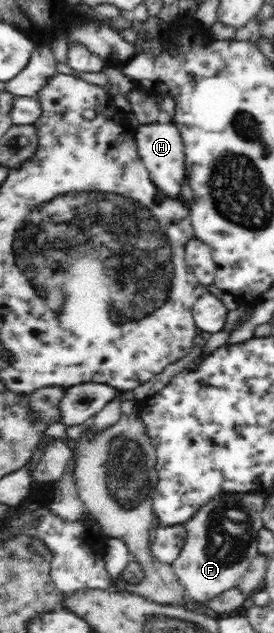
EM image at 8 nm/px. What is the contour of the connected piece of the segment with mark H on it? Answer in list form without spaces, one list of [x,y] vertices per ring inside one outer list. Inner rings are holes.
[[[171,121],[144,124],[136,129],[135,137],[138,154],[143,160],[146,171],[149,172],[151,182],[155,187],[159,187],[158,190],[163,196],[177,199],[186,173],[184,145],[178,128]]]

